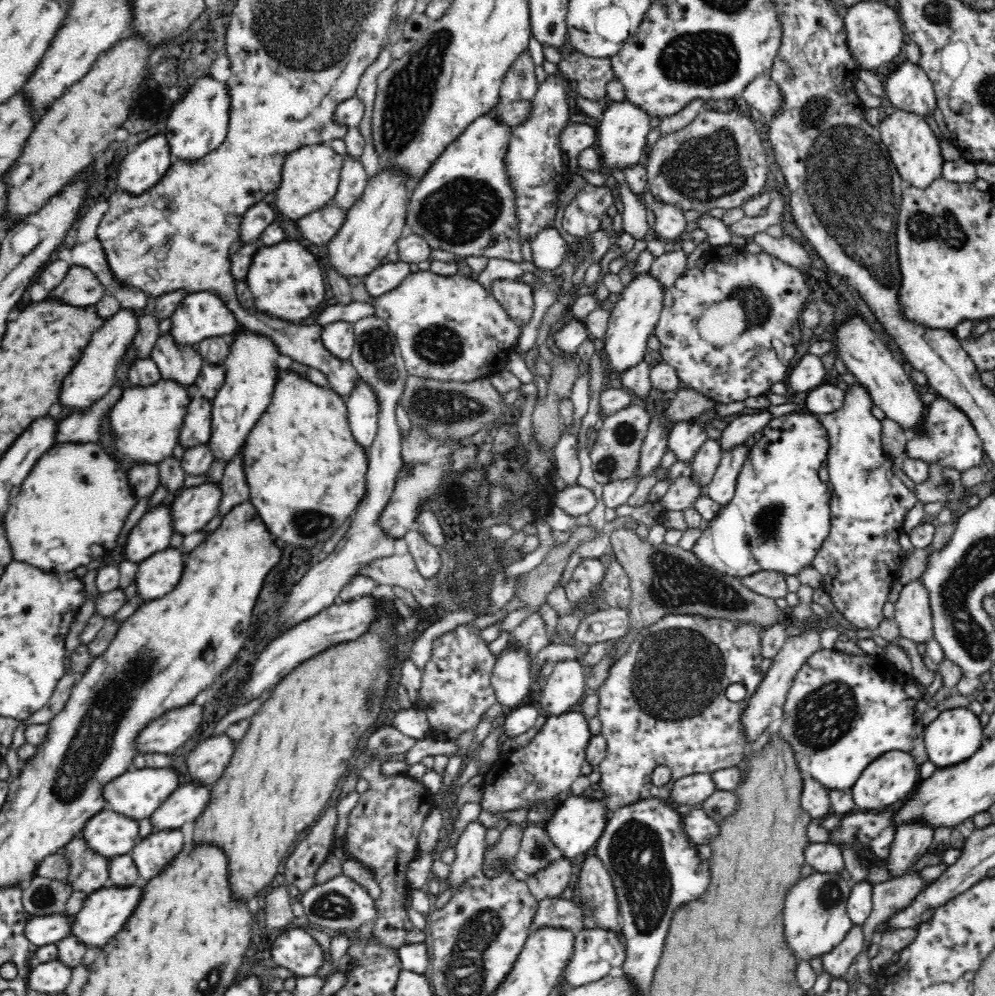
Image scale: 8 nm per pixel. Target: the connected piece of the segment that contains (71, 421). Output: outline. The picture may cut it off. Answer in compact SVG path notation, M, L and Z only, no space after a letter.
M114 385L100 401L87 411L74 413L56 424L54 445L62 443L98 443L100 438L100 418L110 412L110 408L118 402L123 390Z

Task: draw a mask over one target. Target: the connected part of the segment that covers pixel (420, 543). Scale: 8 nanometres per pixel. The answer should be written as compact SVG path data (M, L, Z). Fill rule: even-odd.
M416 528L410 529L403 537L407 552L412 555L418 573L424 579L436 578L441 566L440 553L436 547L430 545L422 533L418 533Z

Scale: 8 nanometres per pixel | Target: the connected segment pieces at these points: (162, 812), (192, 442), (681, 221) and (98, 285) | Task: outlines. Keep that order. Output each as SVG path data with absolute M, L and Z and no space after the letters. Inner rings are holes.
M194 782L180 785L179 788L157 808L150 816L152 832L180 829L184 822L195 821L206 808L210 800L207 786L198 786Z
M204 397L193 398L186 410L178 436L178 444L184 450L205 445L212 432L212 403Z
M656 201L652 208L652 227L662 239L674 239L687 226L685 214L674 204Z
M76 264L70 267L64 280L49 293L49 297L82 307L95 305L105 294L105 288L96 274Z

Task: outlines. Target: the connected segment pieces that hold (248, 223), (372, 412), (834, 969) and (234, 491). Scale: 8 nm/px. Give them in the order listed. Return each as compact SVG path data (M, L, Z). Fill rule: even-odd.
M260 202L256 206L252 206L246 214L243 216L241 222L241 228L239 230L239 239L242 246L246 244L256 244L256 240L259 240L262 236L262 232L266 230L266 227L274 223L274 208L266 204L266 202Z
M360 379L347 404L348 422L356 442L366 452L377 433L378 399L368 383Z
M854 924L838 946L821 956L824 971L832 974L834 979L842 978L855 958L863 951L866 944L865 936L864 927Z
M240 452L238 458L234 458L225 466L223 478L218 484L222 489L222 498L216 515L222 518L232 510L233 506L249 500L249 488L242 460L243 452Z

